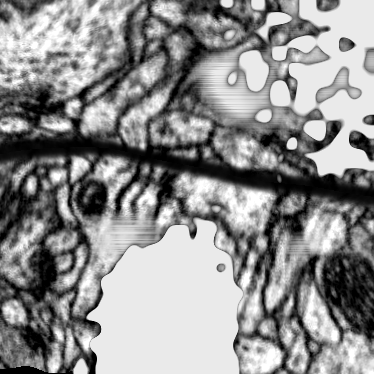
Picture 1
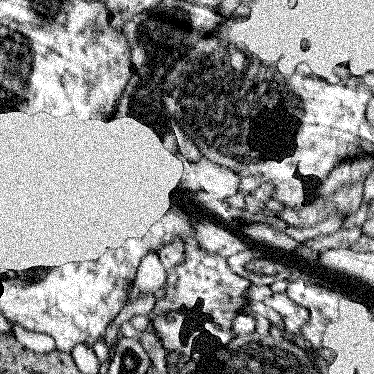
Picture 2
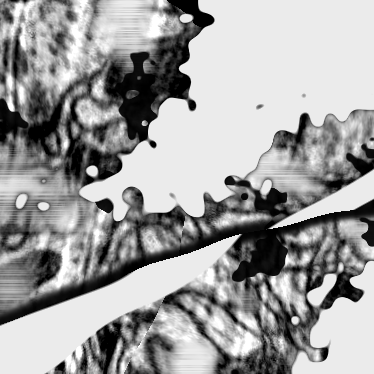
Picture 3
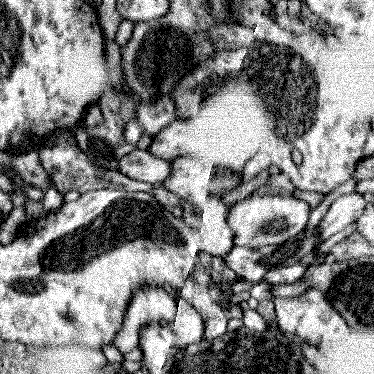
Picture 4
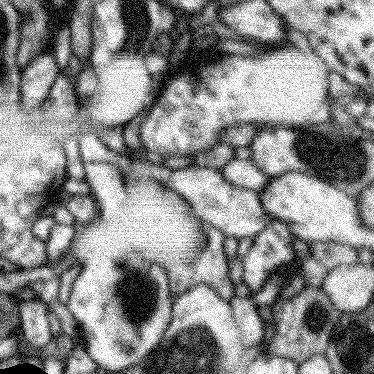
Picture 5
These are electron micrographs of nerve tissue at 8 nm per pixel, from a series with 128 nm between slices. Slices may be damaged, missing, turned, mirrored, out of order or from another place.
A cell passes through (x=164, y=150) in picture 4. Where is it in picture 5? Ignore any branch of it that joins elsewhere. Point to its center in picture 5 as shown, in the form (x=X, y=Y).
(x=350, y=165)

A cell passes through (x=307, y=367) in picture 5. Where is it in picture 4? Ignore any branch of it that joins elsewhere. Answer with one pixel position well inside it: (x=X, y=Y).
(x=280, y=276)

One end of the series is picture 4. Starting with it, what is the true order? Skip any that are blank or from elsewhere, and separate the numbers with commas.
4, 2, 3, 1, 5

